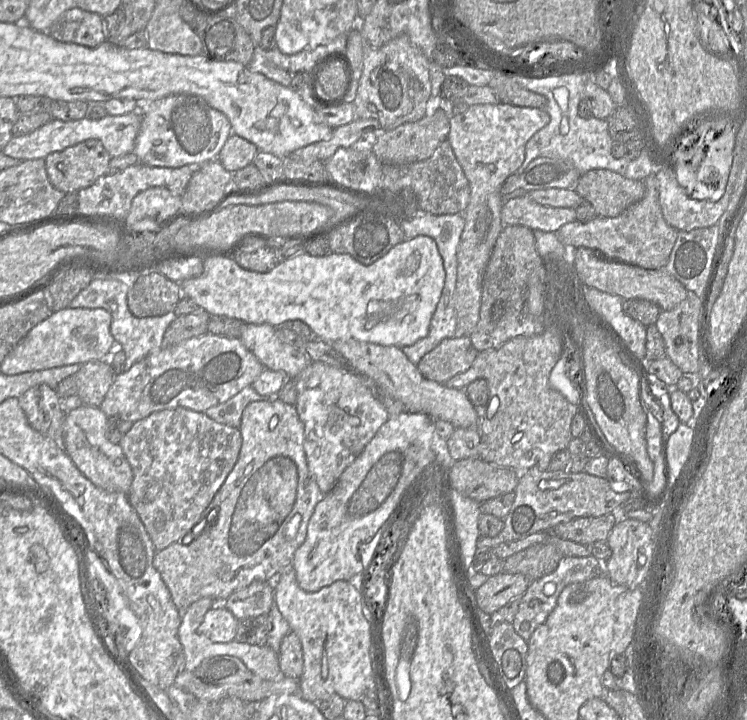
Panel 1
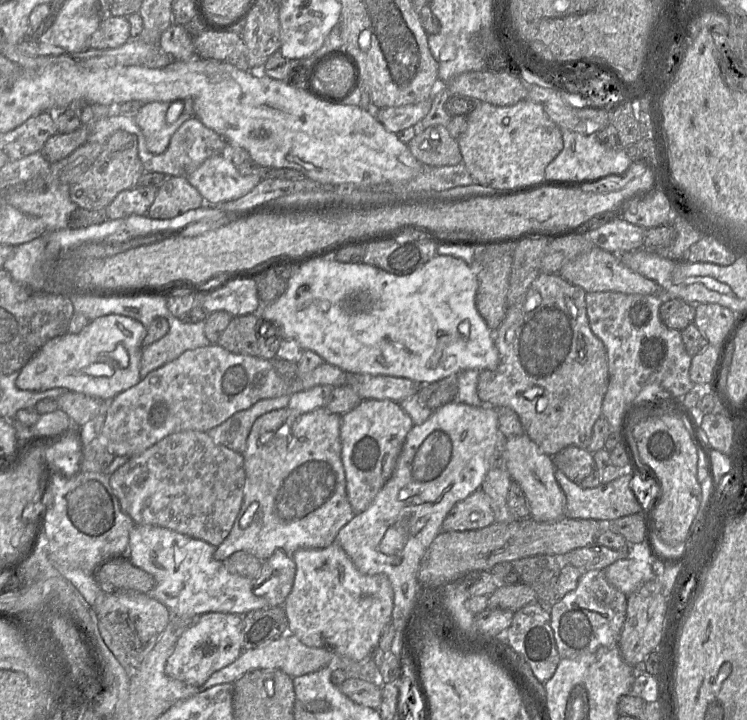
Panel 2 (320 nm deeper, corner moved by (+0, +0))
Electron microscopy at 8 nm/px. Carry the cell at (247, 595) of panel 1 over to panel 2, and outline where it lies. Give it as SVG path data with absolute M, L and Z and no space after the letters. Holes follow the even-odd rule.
M277 549L263 561L262 568L254 580L254 594L264 597L270 607L282 606L292 590L296 565L293 556Z

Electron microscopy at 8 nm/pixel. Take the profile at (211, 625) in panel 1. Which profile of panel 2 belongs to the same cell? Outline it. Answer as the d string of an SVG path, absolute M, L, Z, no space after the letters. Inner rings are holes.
M206 613L199 616L178 639L174 652L168 658L165 673L170 678L200 687L216 671L233 663L242 653L243 615L228 613Z

